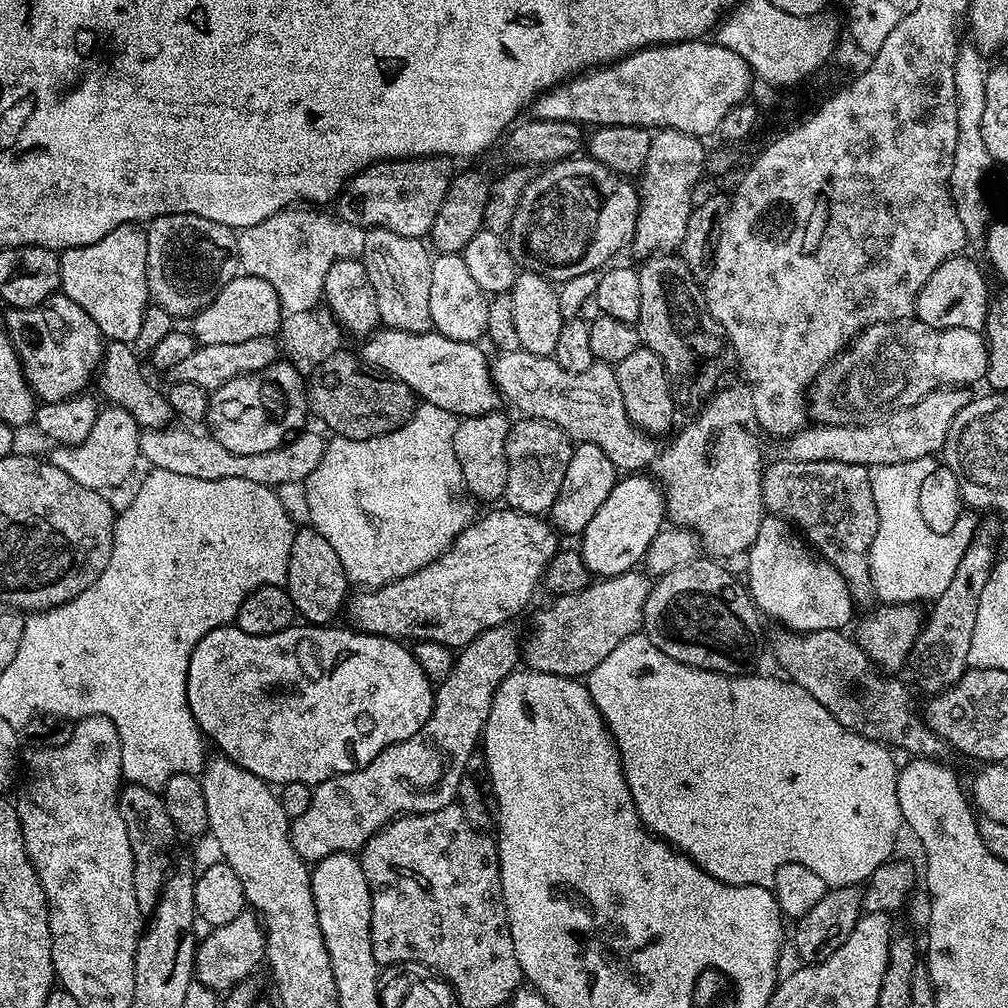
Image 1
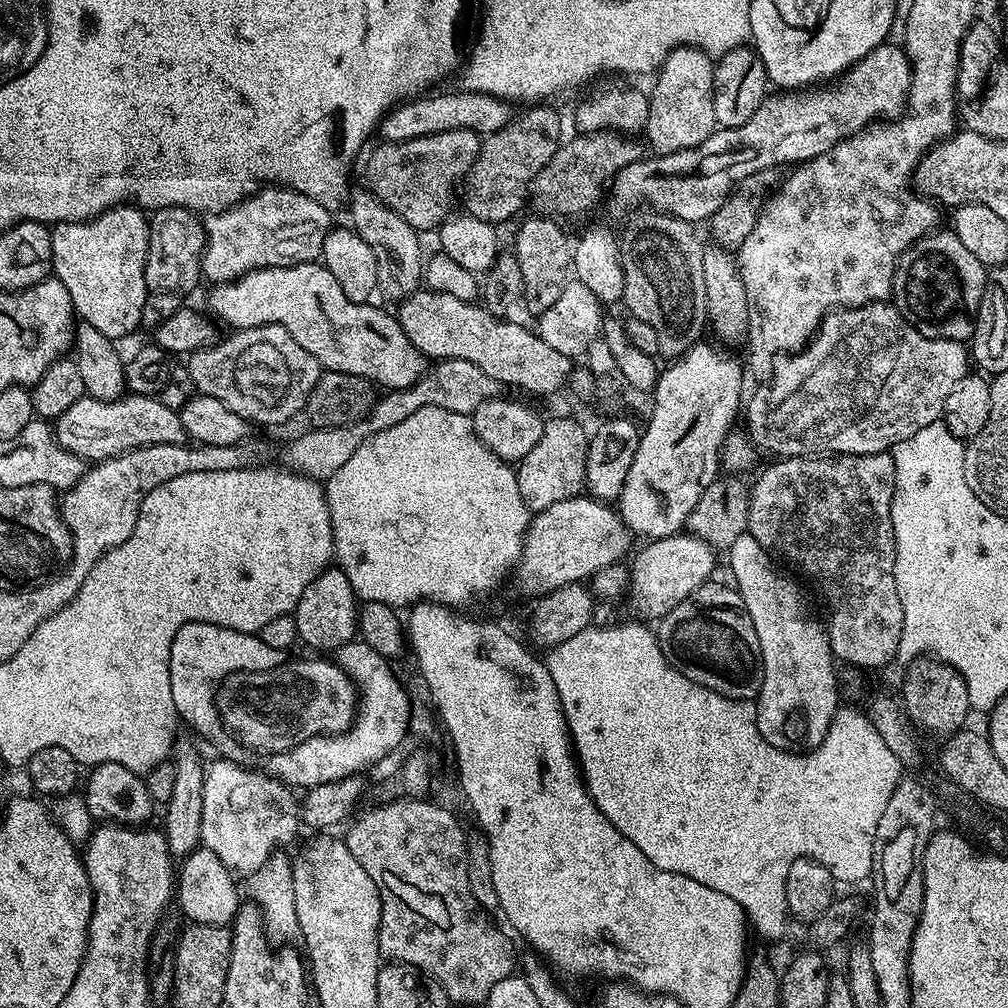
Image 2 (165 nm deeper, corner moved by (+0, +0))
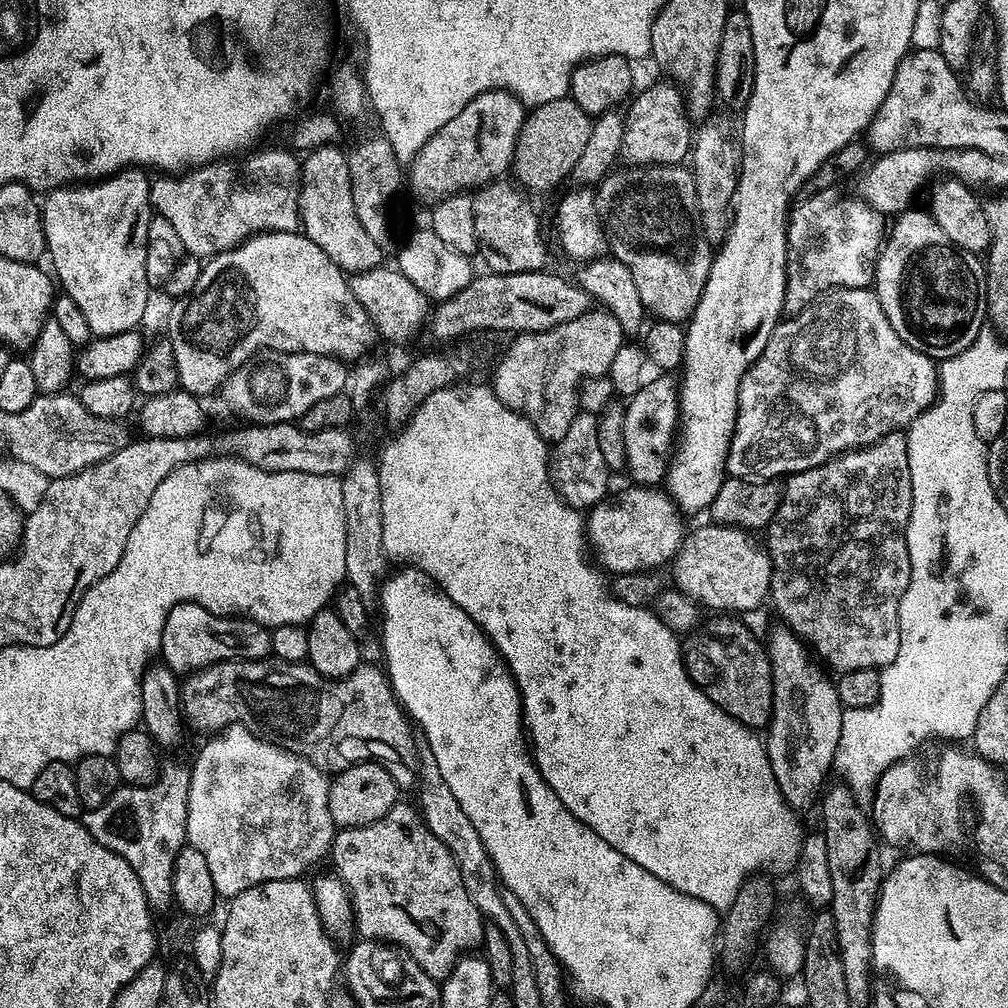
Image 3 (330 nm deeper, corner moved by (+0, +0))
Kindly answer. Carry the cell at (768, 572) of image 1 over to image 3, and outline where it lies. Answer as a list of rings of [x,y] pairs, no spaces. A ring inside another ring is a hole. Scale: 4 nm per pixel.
[[[779,627],[774,629],[772,637],[766,640],[768,661],[772,663],[772,721],[766,729],[766,747],[768,761],[774,770],[774,778],[778,782],[780,793],[784,795],[784,801],[794,810],[801,810],[800,808],[810,807],[812,799],[814,804],[818,793],[825,787],[824,779],[827,778],[828,771],[833,771],[838,738],[842,734],[842,714],[845,707],[839,700],[839,690],[833,677],[828,677],[829,673],[817,663],[809,645],[805,644],[791,628]]]

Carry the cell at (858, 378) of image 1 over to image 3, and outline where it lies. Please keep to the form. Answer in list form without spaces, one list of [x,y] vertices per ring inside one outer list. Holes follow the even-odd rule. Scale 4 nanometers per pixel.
[[[834,288],[830,292],[812,301],[807,308],[795,313],[791,318],[781,319],[774,334],[770,334],[770,342],[766,342],[766,350],[748,367],[738,390],[738,414],[734,434],[728,451],[727,475],[732,478],[751,478],[754,480],[776,480],[787,477],[793,472],[805,472],[819,464],[825,464],[833,456],[842,452],[850,452],[854,448],[865,448],[886,434],[907,429],[918,414],[927,410],[935,402],[940,390],[937,361],[932,357],[914,350],[890,326],[890,318],[886,318],[886,310],[882,310],[882,302],[878,302],[875,291],[866,288]]]

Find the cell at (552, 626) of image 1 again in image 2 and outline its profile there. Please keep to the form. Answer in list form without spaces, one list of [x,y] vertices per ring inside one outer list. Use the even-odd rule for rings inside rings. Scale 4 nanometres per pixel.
[[[677,534],[661,540],[648,540],[645,545],[645,548],[637,554],[636,561],[631,561],[630,564],[632,574],[630,601],[632,600],[633,610],[640,615],[637,617],[653,616],[653,618],[659,618],[664,616],[670,610],[674,610],[674,606],[678,606],[678,602],[690,598],[690,594],[694,594],[694,590],[698,590],[698,586],[707,584],[713,579],[712,571],[716,568],[717,553],[709,544],[702,542],[696,536]]]

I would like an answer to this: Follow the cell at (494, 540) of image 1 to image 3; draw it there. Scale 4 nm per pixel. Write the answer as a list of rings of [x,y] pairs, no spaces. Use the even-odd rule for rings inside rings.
[[[656,486],[631,487],[626,489],[625,492],[618,493],[617,496],[612,494],[601,500],[586,516],[586,535],[591,551],[594,553],[595,563],[610,574],[660,570],[660,567],[667,560],[668,563],[675,561],[677,552],[684,545],[686,535],[684,519],[686,519],[686,516],[667,491]]]

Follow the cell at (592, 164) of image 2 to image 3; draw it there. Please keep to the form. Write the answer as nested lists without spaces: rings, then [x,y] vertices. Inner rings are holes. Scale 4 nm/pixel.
[[[667,83],[652,84],[640,93],[637,91],[627,105],[620,156],[628,159],[625,161],[629,165],[676,166],[684,160],[687,161],[693,151],[694,124],[689,117],[683,91],[675,83]]]

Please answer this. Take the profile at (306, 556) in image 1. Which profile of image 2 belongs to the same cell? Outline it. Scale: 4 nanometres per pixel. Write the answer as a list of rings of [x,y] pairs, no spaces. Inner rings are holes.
[[[338,566],[325,568],[324,573],[316,576],[314,582],[310,582],[310,586],[306,586],[302,598],[298,598],[298,606],[294,615],[298,626],[299,643],[317,648],[320,651],[317,653],[335,653],[336,649],[343,644],[357,639],[358,597],[350,586],[346,574]]]

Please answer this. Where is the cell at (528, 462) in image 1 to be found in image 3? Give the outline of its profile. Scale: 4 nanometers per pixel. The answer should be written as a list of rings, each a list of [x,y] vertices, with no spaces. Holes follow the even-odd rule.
[[[579,411],[570,430],[566,430],[561,440],[555,441],[550,452],[550,475],[556,491],[564,497],[572,508],[591,510],[609,495],[608,475],[610,469],[606,458],[602,458],[602,449],[598,447],[600,420],[593,413]]]

